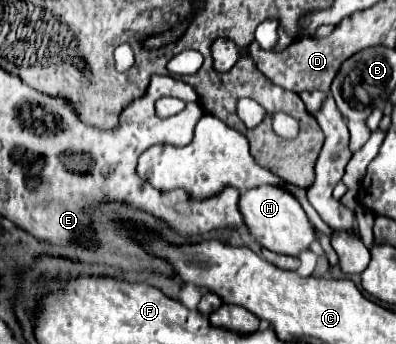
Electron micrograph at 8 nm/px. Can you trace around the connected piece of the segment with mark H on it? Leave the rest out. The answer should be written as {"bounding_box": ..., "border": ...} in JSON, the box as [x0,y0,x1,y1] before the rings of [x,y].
{"bounding_box":[239,185,319,255],"border":[[[261,185],[247,191],[245,195],[241,195],[239,209],[245,217],[245,225],[249,227],[249,231],[253,231],[259,243],[269,251],[275,251],[281,255],[299,255],[301,251],[309,249],[311,243],[315,243],[319,237],[319,231],[309,221],[301,203],[281,187]]]}

